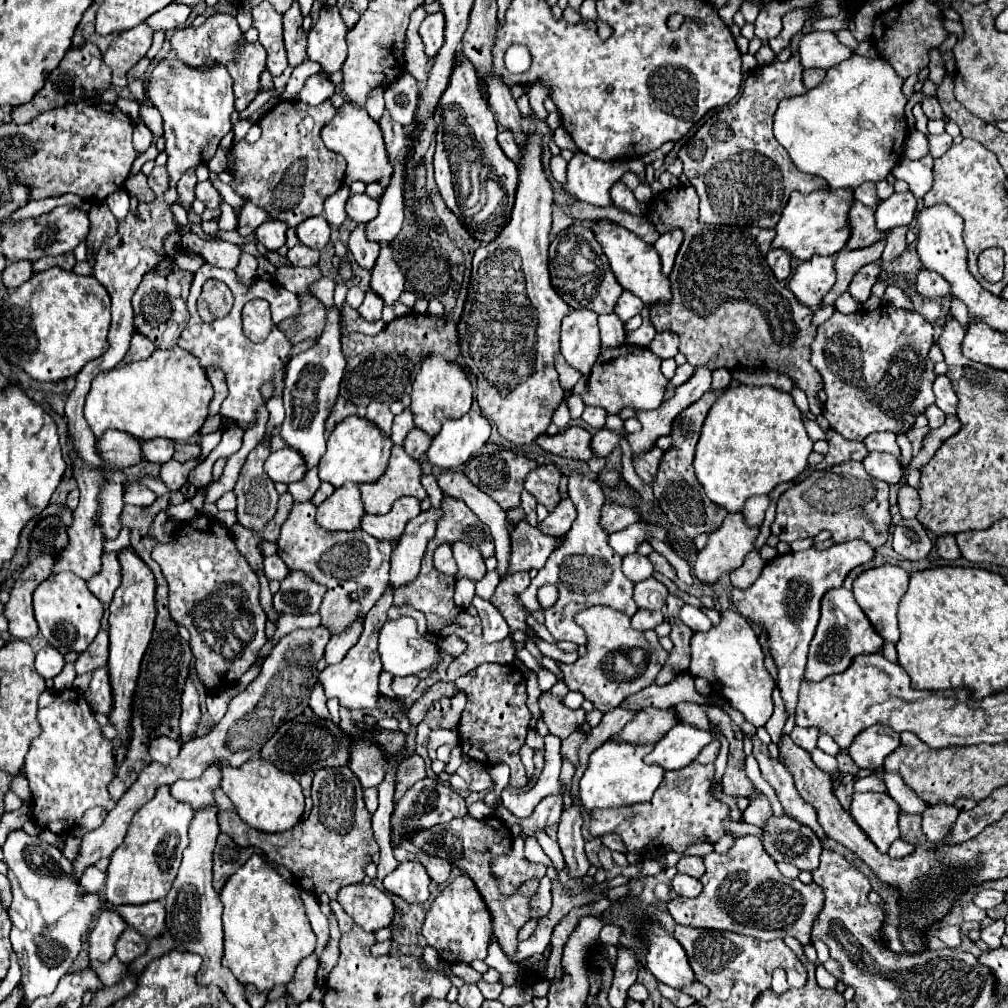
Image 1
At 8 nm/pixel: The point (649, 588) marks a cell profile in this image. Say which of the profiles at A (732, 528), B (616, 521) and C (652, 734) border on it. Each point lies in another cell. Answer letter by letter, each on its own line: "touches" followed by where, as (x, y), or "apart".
A: apart
B: apart
C: apart

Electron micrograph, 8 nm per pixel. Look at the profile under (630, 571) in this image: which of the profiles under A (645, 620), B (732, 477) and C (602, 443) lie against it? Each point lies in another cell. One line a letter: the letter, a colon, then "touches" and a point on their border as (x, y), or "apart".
A: apart
B: apart
C: apart

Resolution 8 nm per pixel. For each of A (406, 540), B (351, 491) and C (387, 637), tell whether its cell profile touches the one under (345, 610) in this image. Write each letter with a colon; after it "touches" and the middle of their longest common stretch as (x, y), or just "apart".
A: touches (389, 568)
B: touches (327, 529)
C: apart

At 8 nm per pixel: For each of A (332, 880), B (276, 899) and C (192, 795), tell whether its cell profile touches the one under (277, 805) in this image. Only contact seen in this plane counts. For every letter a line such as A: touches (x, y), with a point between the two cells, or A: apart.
A: touches (264, 831)
B: apart
C: touches (221, 775)

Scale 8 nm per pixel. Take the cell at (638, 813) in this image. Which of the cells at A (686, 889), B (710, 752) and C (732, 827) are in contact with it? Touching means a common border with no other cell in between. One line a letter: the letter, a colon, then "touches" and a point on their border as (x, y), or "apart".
A: apart
B: touches (703, 763)
C: touches (724, 825)

